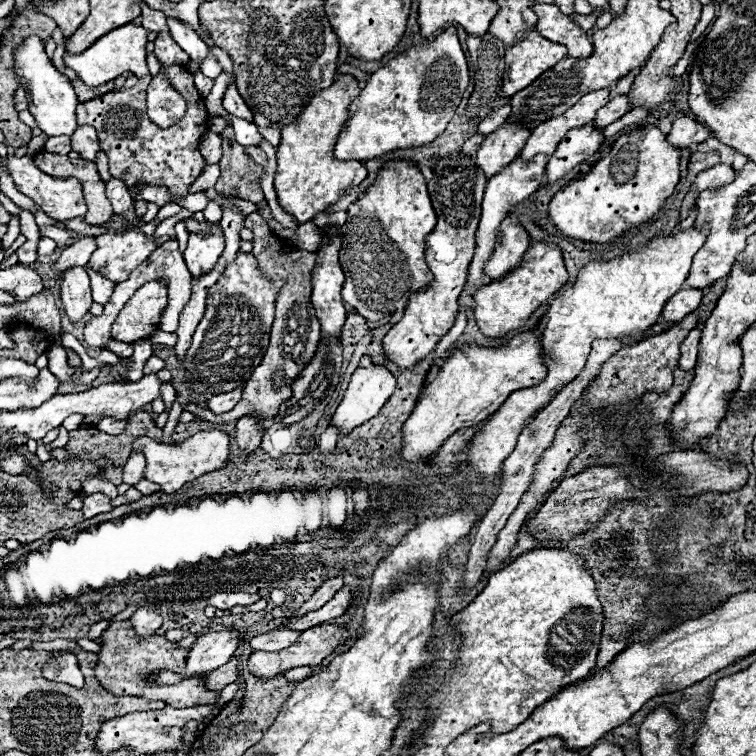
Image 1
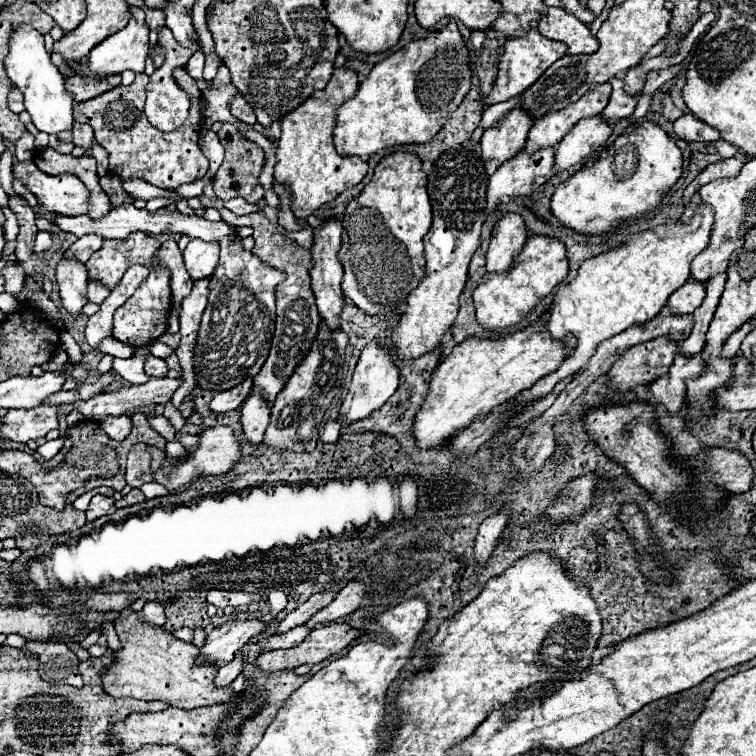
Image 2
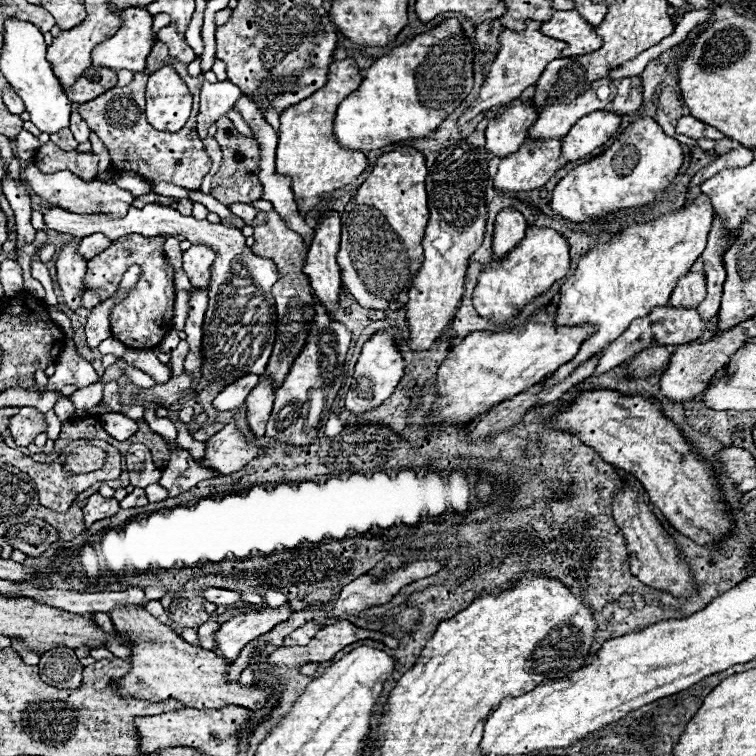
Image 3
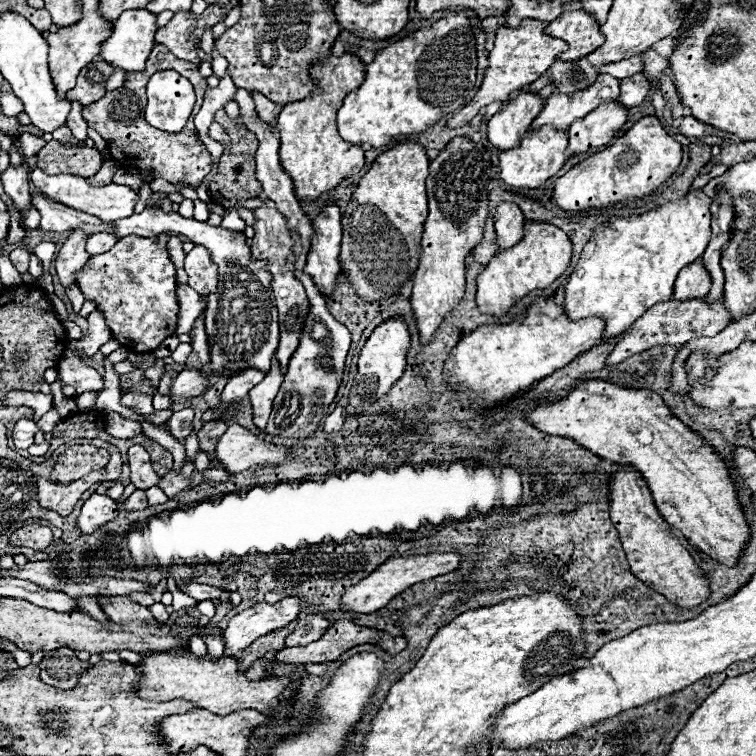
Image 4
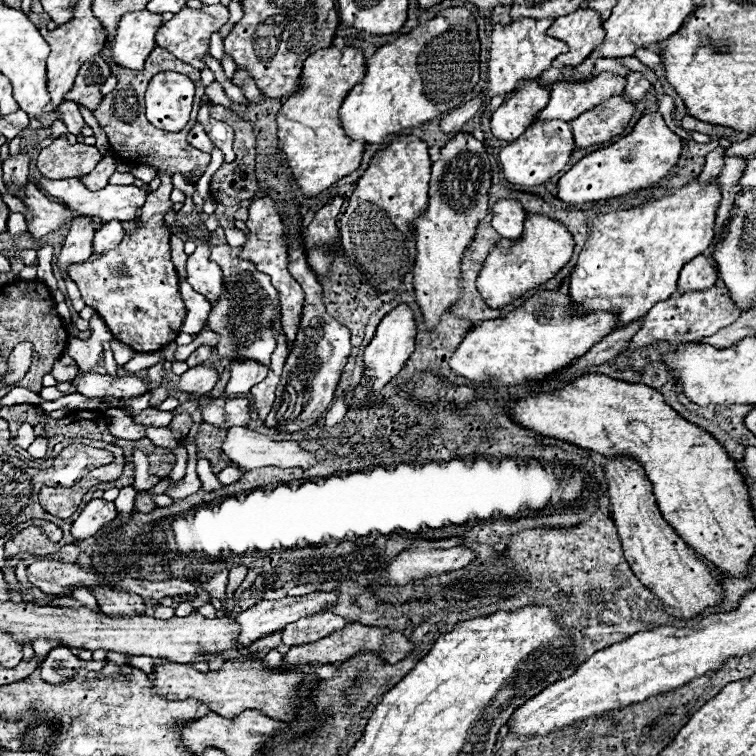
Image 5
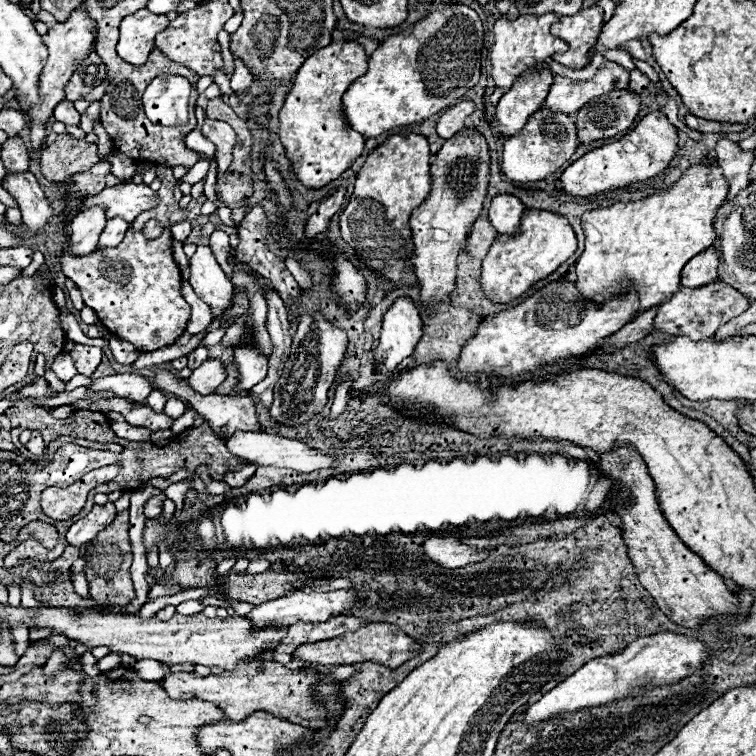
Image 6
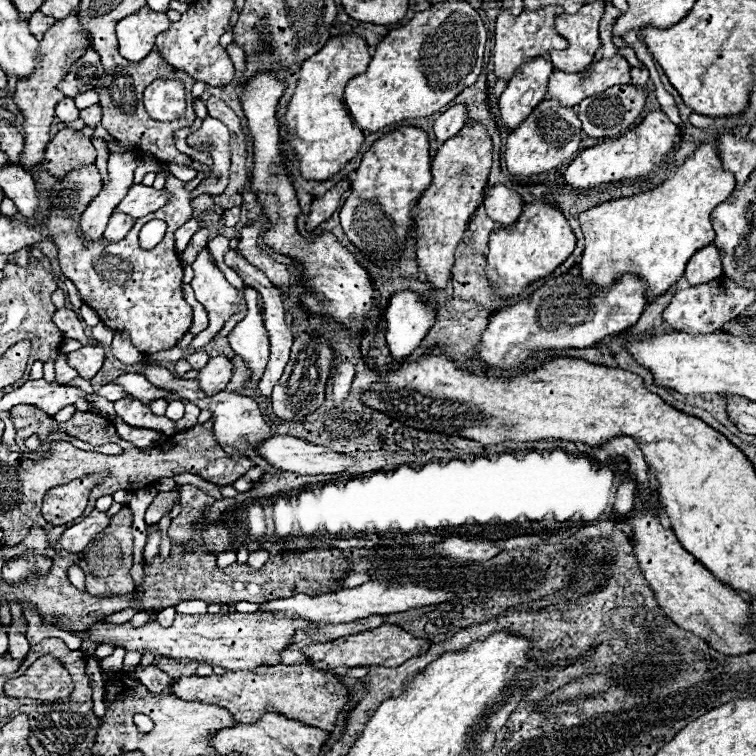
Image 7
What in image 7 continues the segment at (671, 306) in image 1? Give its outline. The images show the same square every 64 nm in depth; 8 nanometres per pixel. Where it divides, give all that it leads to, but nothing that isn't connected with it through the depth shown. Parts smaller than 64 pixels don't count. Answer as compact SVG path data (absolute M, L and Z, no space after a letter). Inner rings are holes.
M708 244L708 246L700 248L700 252L696 252L690 258L690 262L686 264L684 276L690 282L690 286L704 284L708 280L714 280L714 278L722 276L722 262L720 262L718 248L714 244Z

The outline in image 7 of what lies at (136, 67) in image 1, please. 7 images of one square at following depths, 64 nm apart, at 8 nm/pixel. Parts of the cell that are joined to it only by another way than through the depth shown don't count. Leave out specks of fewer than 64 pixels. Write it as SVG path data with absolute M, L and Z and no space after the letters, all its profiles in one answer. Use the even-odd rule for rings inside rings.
M142 6L138 12L122 18L116 26L120 54L130 62L140 62L154 48L154 38L170 28L170 20L164 12L152 12Z

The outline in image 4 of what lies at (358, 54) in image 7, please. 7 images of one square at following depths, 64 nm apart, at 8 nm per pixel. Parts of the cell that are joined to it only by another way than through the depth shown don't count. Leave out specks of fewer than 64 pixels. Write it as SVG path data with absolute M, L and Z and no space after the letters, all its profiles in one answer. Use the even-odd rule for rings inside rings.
M330 52L308 70L312 80L318 82L310 96L284 104L278 116L276 128L280 132L280 162L284 172L288 172L294 182L296 196L304 202L316 200L320 194L336 188L342 180L358 174L364 166L364 150L342 140L336 126L336 112L344 96L362 84L364 70L366 68L356 54L344 52L342 56L334 56Z

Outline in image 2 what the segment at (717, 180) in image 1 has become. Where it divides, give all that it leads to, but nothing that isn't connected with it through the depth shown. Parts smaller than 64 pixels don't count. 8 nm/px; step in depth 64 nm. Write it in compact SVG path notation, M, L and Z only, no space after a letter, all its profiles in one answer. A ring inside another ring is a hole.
M740 152L732 158L724 158L724 160L718 160L714 164L710 164L708 168L704 168L700 174L698 174L698 182L700 186L702 184L708 184L712 180L718 180L718 178L726 178L726 176L736 176L736 172L740 172L742 164L746 164L746 152Z

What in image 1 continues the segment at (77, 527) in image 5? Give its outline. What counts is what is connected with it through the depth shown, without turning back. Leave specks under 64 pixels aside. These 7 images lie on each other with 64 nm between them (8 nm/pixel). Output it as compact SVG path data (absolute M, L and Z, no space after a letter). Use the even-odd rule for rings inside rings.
M102 492L90 494L90 496L86 496L86 500L84 500L82 512L84 512L86 518L94 518L96 514L110 512L110 510L112 510L112 504L110 504L110 502L112 502L112 500L110 500L106 494L102 494Z

